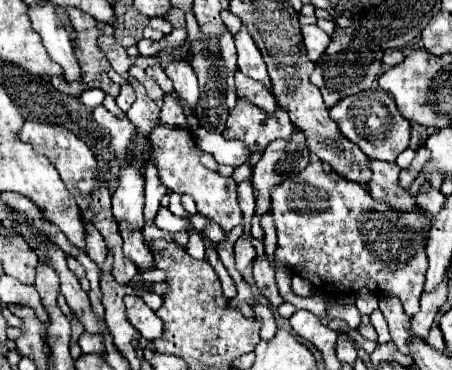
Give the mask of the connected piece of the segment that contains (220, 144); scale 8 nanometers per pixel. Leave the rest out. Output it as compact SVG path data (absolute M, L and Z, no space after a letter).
M198 128L194 132L194 136L196 136L196 144L202 146L204 152L212 154L218 164L230 164L236 168L236 166L242 166L244 162L248 162L248 158L250 158L248 148L242 146L242 142L226 140L222 134L210 132L206 128Z

